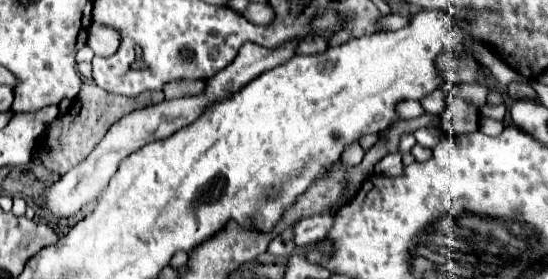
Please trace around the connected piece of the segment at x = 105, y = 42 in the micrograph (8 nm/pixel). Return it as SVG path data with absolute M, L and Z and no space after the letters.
M93 23L91 29L89 29L87 45L93 49L95 55L111 57L119 49L119 45L121 45L121 35L115 29L111 29L111 27Z

